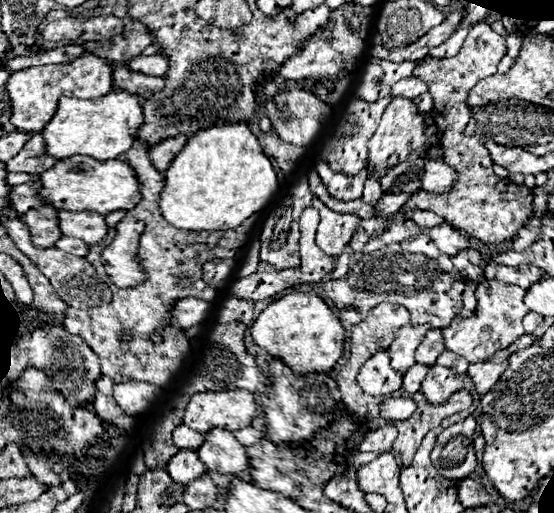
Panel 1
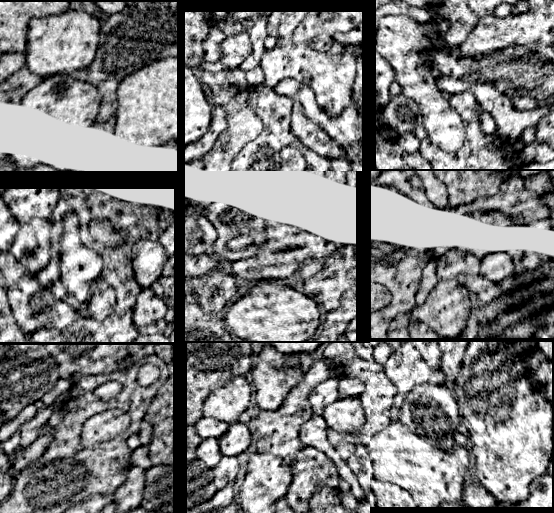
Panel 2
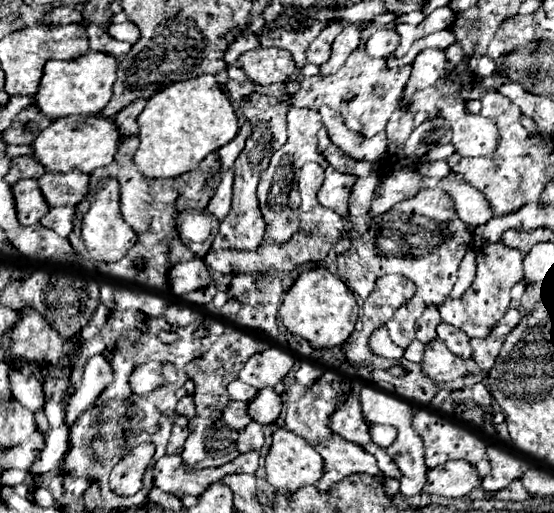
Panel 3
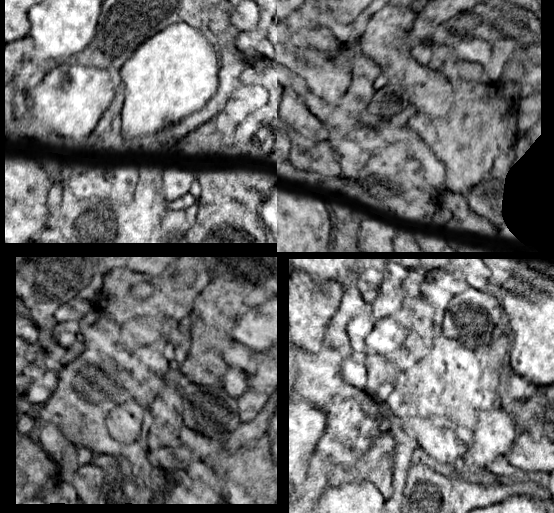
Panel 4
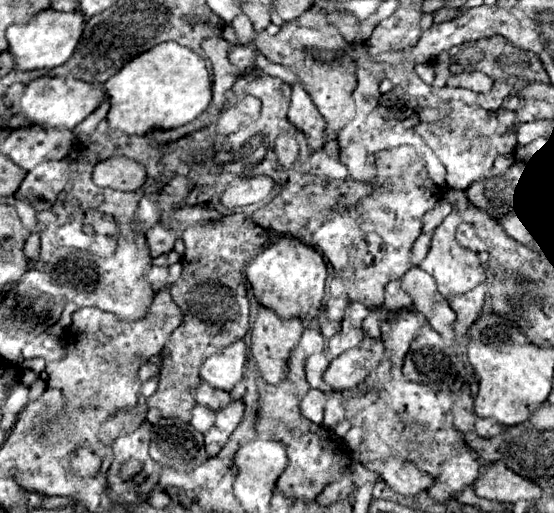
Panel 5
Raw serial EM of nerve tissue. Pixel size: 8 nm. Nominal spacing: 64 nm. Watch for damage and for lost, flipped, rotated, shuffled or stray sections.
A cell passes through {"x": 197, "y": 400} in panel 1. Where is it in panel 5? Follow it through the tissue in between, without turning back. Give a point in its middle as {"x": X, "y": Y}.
{"x": 225, "y": 371}

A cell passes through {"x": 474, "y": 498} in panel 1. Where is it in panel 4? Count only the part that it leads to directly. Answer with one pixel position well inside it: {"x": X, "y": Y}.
{"x": 517, "y": 388}

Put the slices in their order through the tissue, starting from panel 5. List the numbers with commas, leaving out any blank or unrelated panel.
5, 4, 2, 3, 1

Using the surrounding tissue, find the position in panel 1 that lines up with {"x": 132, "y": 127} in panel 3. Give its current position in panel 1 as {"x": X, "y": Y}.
{"x": 164, "y": 176}

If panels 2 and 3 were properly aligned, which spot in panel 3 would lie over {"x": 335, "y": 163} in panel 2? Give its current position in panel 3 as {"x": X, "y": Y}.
{"x": 352, "y": 181}

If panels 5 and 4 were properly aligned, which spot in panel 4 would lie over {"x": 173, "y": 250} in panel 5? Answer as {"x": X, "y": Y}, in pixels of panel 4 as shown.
{"x": 189, "y": 192}

